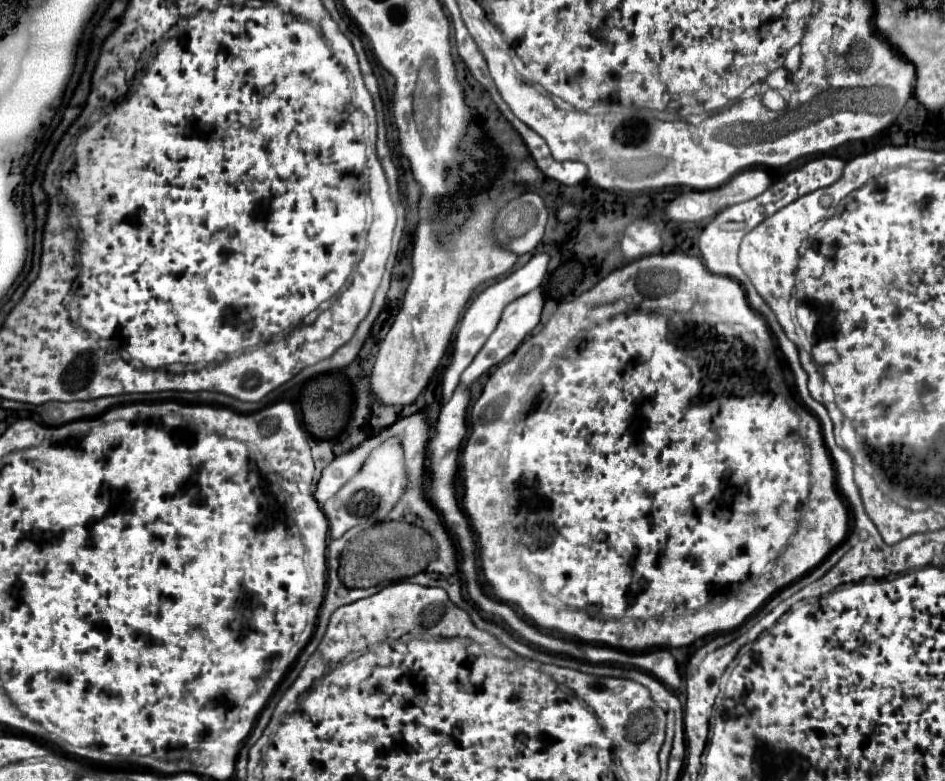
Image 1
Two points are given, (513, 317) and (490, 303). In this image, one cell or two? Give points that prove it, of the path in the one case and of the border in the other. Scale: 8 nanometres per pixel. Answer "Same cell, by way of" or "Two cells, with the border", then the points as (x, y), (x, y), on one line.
Two cells, with the border (484, 346), (488, 338), (491, 337), (492, 332), (499, 326), (504, 308), (539, 287)

